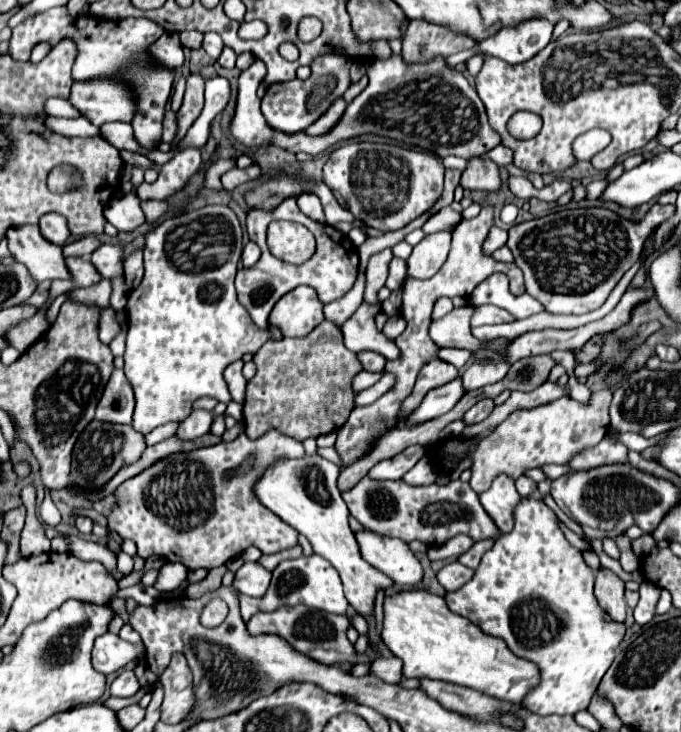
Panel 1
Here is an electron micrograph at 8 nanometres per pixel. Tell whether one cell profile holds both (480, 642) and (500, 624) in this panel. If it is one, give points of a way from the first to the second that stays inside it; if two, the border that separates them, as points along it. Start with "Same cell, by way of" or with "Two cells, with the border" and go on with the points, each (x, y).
Two cells, with the border (454, 613), (469, 619), (474, 625), (481, 628), (483, 632), (502, 638), (502, 641), (505, 641), (506, 645), (518, 657), (523, 658)

